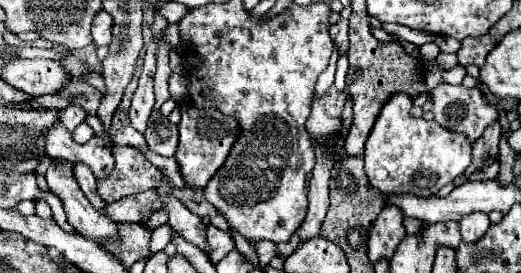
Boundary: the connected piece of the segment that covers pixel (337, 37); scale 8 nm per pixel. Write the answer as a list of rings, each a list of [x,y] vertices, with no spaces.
[[[341,19],[337,25],[331,25],[329,29],[331,39],[339,45],[339,53],[345,53],[349,49],[349,39],[347,39],[347,21]]]

